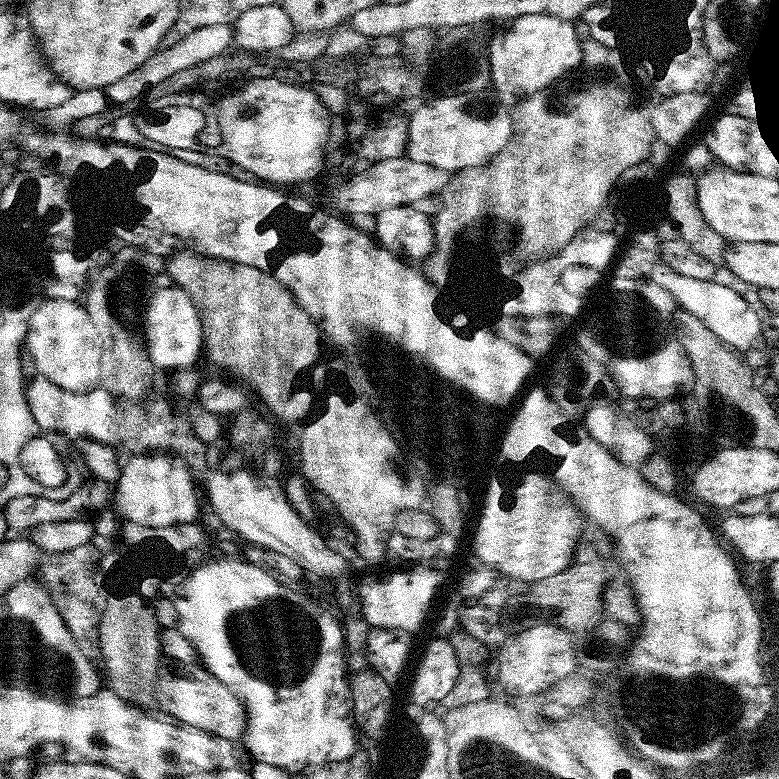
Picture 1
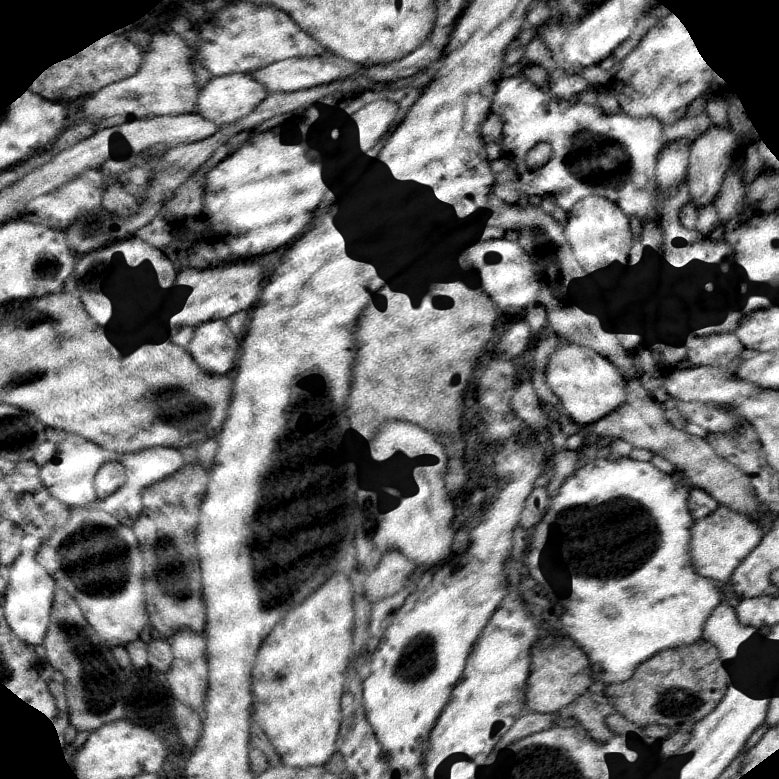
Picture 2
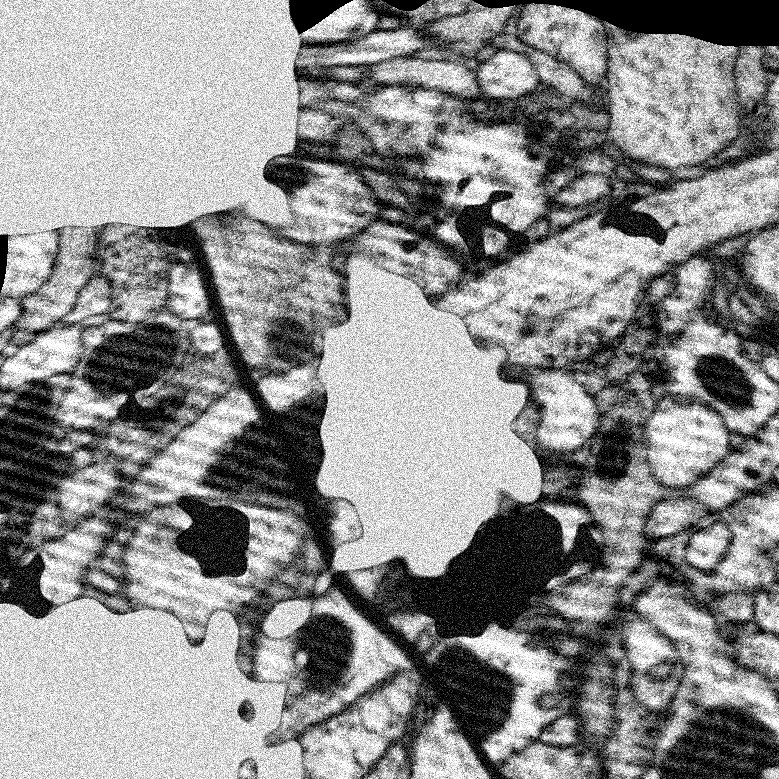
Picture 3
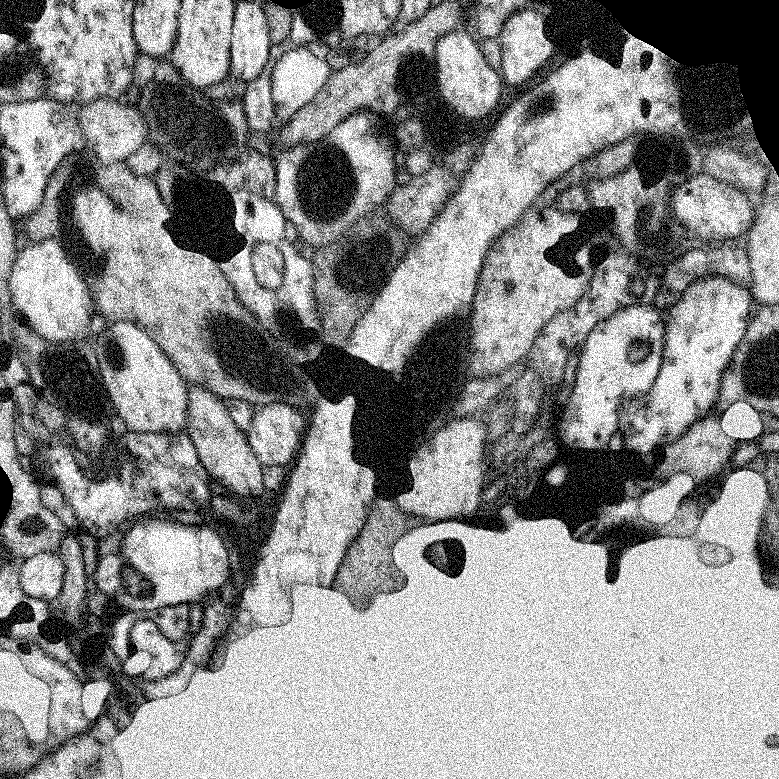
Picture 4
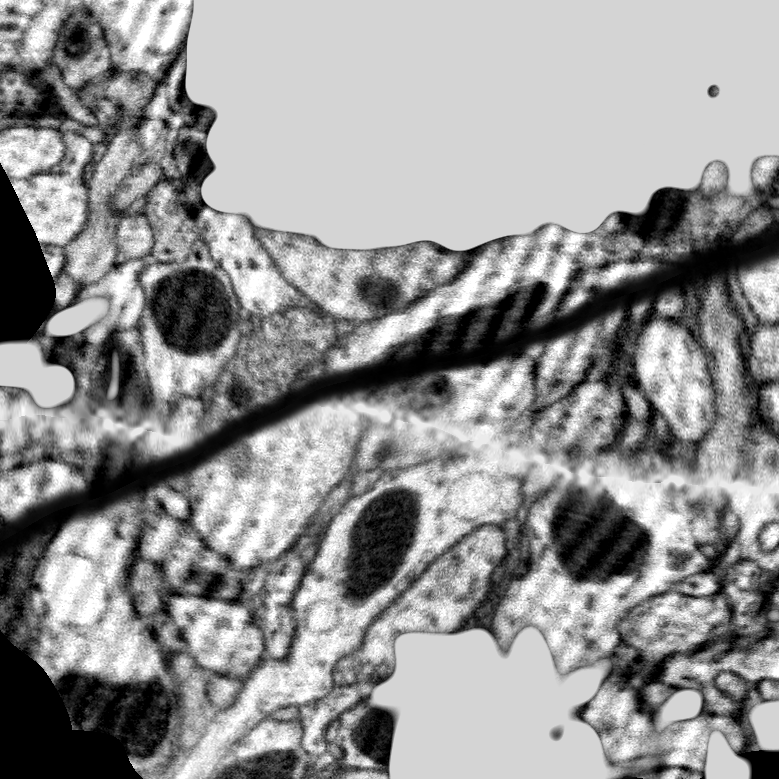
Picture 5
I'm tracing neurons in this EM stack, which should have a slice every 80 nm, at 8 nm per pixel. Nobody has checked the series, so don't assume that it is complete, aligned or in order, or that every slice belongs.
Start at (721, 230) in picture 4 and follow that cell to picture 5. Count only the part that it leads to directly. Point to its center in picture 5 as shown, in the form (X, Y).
(224, 639)

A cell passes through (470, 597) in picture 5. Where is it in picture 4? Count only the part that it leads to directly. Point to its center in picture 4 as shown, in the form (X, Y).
(702, 329)

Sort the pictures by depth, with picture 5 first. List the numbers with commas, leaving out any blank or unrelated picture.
5, 3, 2, 1, 4

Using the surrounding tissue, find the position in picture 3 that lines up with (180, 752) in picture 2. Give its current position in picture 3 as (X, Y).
(28, 531)

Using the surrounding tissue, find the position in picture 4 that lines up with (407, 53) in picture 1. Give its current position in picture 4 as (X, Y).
(73, 439)

